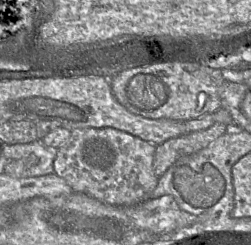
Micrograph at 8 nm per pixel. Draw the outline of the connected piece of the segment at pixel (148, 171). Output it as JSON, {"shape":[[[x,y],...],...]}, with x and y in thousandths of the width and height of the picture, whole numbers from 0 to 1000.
{"shape":[[[331,522],[283,535],[271,576],[223,616],[215,706],[251,727],[295,784],[335,788],[462,845],[518,845],[602,808],[629,751],[610,661],[622,596],[514,543],[422,522]]]}

